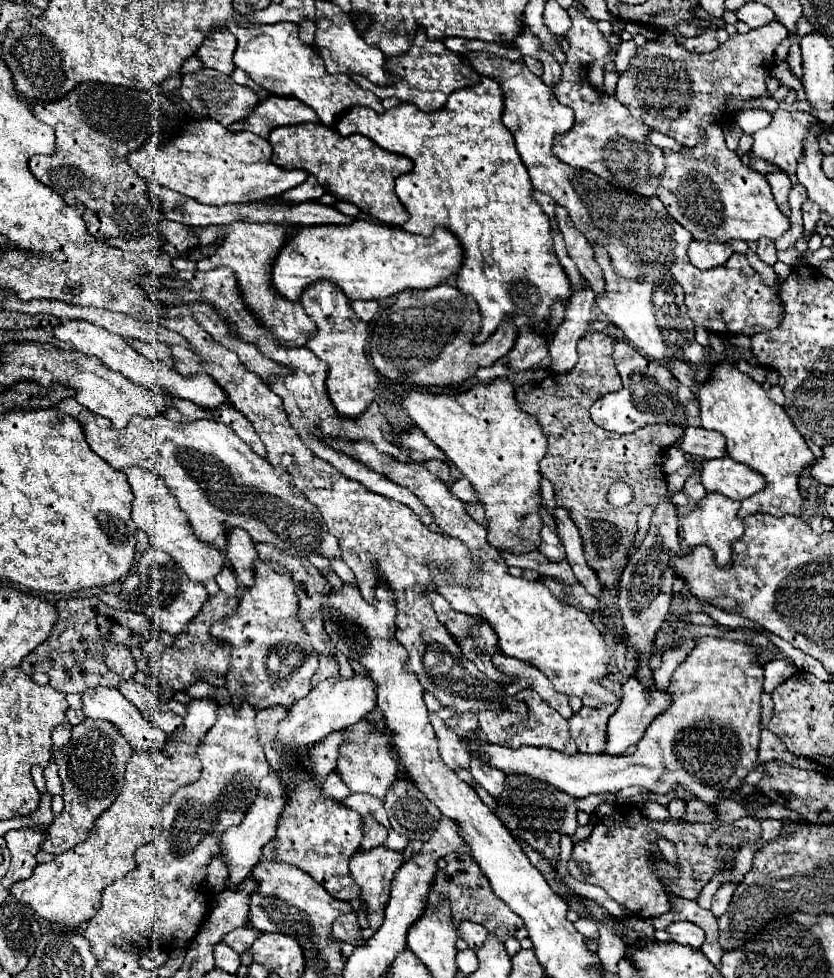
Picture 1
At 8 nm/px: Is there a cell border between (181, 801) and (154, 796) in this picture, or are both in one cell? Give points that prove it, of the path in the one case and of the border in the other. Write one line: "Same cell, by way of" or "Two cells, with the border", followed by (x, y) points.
Two cells, with the border (157, 837), (162, 831), (161, 809), (170, 801), (170, 798), (178, 788), (198, 780), (202, 768)

